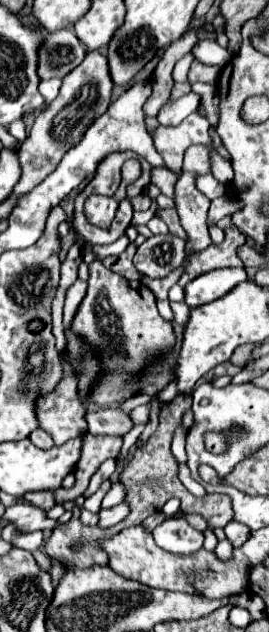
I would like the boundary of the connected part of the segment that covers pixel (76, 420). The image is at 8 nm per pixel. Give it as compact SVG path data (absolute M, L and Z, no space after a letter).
M62 357L64 361L64 377L60 379L60 383L56 385L56 389L52 389L50 393L40 393L36 395L36 417L38 417L38 425L40 429L44 429L56 445L62 445L66 443L68 439L74 439L78 437L80 433L86 431L86 421L84 421L84 405L80 403L78 395L76 395L76 375L72 373L72 367L66 363L66 359Z

